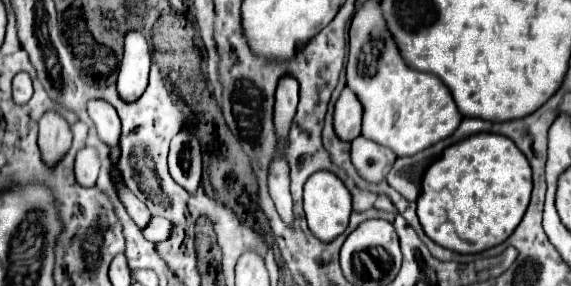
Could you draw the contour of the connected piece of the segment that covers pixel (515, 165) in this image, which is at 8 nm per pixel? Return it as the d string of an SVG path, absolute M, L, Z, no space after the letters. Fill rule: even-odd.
M480 132L448 146L442 156L426 170L422 178L422 192L418 196L418 218L426 236L442 248L450 248L460 254L478 254L502 244L514 232L528 208L530 192L532 170L526 156L510 138Z

